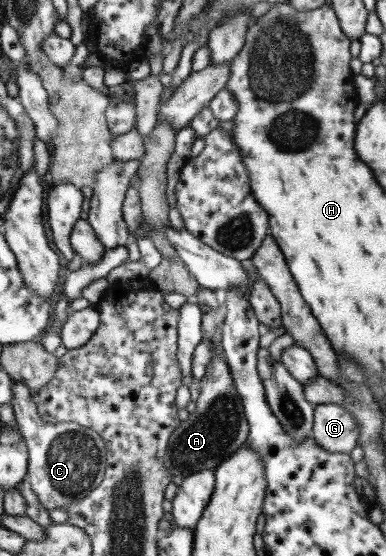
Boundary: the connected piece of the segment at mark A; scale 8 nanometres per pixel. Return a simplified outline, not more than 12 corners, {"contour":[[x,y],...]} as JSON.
{"contour":[[201,287],[214,357],[197,407],[172,434],[168,469],[216,469],[250,429],[222,353],[216,290]]}

